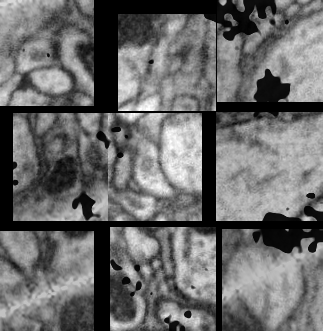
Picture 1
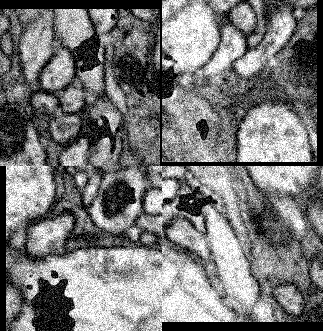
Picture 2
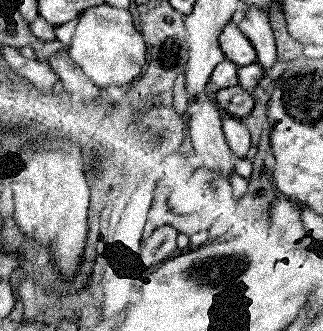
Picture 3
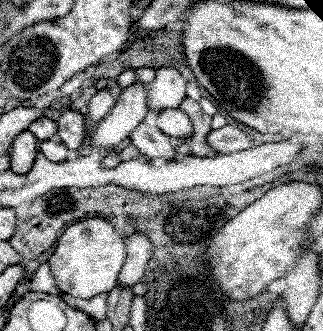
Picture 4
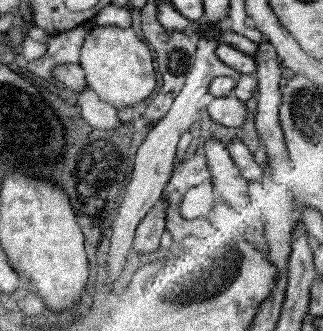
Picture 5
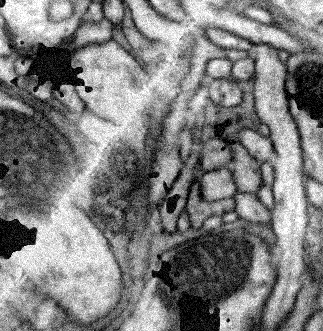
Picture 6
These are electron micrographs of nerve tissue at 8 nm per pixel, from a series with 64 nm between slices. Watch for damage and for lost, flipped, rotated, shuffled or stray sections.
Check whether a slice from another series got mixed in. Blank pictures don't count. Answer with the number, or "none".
none

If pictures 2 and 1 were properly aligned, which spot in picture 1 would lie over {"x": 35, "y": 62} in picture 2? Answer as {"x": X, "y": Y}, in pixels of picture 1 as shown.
{"x": 26, "y": 268}

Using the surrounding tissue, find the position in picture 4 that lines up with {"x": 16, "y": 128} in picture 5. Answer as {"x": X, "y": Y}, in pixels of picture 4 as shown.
{"x": 196, "y": 308}

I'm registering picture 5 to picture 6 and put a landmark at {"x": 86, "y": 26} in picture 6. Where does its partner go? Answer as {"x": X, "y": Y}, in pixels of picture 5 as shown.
{"x": 106, "y": 15}

